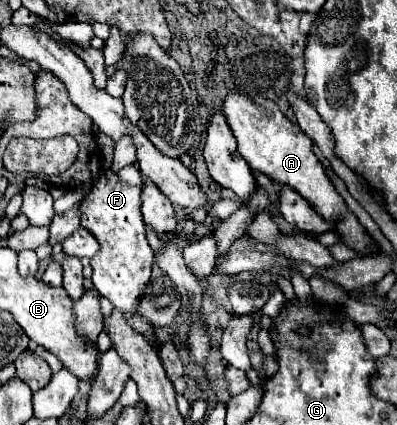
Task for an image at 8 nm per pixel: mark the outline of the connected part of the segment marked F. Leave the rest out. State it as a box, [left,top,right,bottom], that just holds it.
[80,165,160,349]

